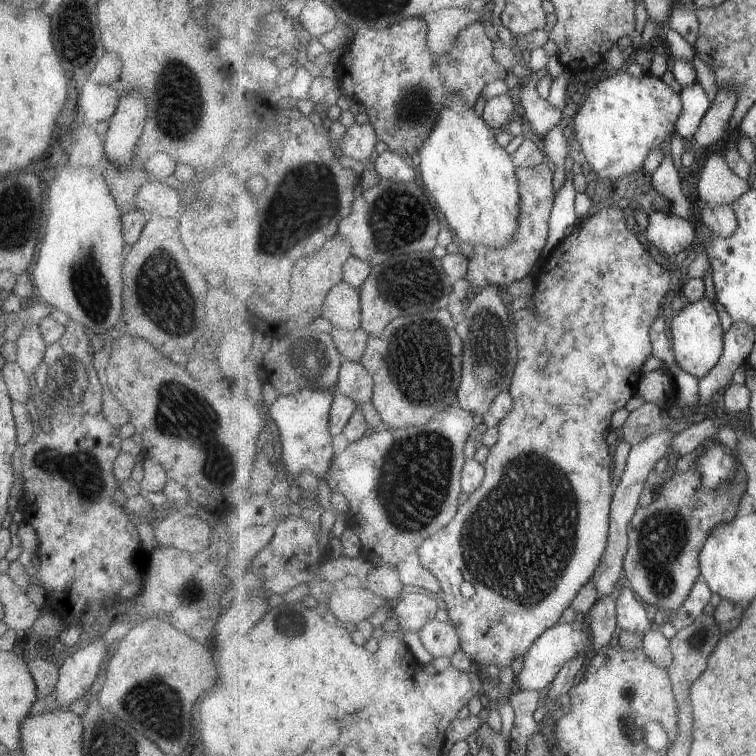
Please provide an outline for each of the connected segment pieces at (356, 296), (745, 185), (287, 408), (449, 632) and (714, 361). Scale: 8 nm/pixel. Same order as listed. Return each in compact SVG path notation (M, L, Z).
M348 282L338 284L330 292L324 304L323 318L330 320L337 328L344 328L345 330L360 330L360 328L363 328L363 301L361 290L355 288L354 285Z
M714 153L700 171L699 194L708 207L733 205L753 185L740 178L728 164L726 155Z
M306 388L290 396L281 396L276 404L268 408L268 415L275 420L279 428L278 449L282 453L292 482L306 470L315 474L317 478L328 478L332 470L340 451L338 440L331 430L336 392L336 389Z
M430 620L422 630L419 637L424 649L431 653L434 658L440 656L452 657L458 650L463 649L459 630L449 620Z
M704 297L695 303L690 302L686 308L677 313L671 322L671 330L674 341L674 353L677 362L683 370L691 372L699 379L703 379L720 364L725 353L727 332L722 326L720 312L716 310L716 306L708 298Z

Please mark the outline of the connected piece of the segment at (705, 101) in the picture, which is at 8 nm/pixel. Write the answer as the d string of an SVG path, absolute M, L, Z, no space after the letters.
M699 81L685 88L681 96L684 111L677 127L677 133L689 142L694 140L698 134L704 117L712 108L713 102L708 96L708 90Z

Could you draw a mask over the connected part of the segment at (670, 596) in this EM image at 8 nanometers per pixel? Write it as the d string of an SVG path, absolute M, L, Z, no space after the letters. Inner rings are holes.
M739 464L736 480L722 489L708 489L699 467L693 465L660 486L662 493L649 506L638 508L629 529L625 576L646 603L673 612L684 607L703 574L701 556L708 539L721 524L737 517L740 502L749 489L748 471Z

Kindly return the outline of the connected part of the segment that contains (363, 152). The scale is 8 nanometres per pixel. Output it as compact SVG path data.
M370 120L361 124L356 121L346 131L341 149L346 158L372 163L377 158L378 142L380 142L378 130Z

